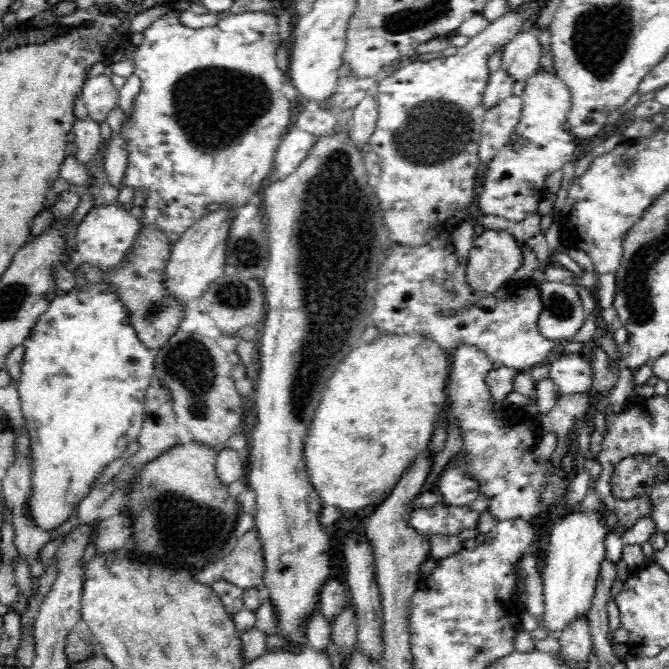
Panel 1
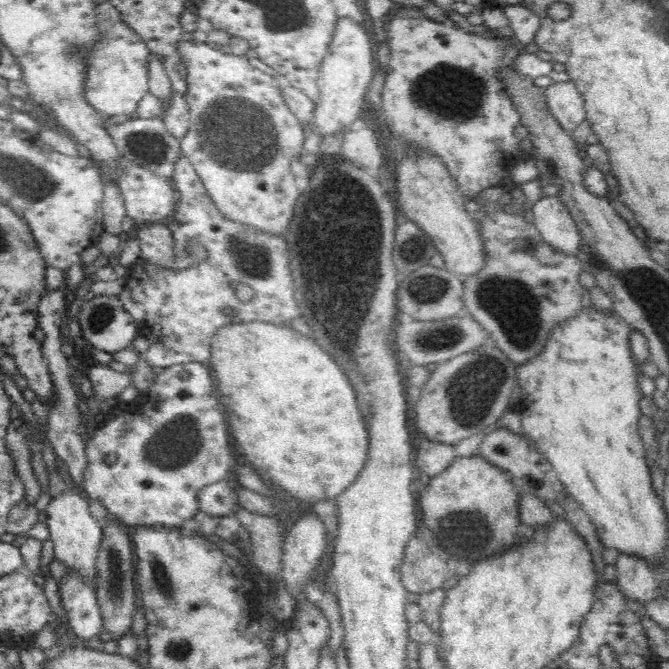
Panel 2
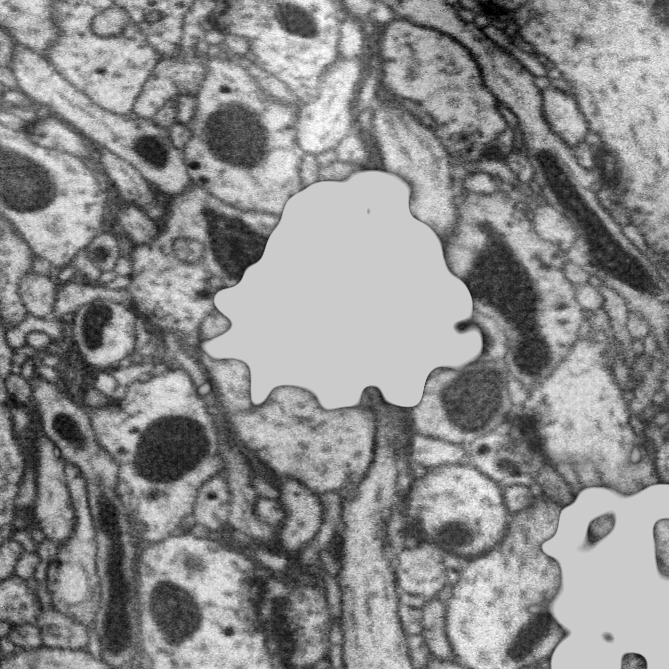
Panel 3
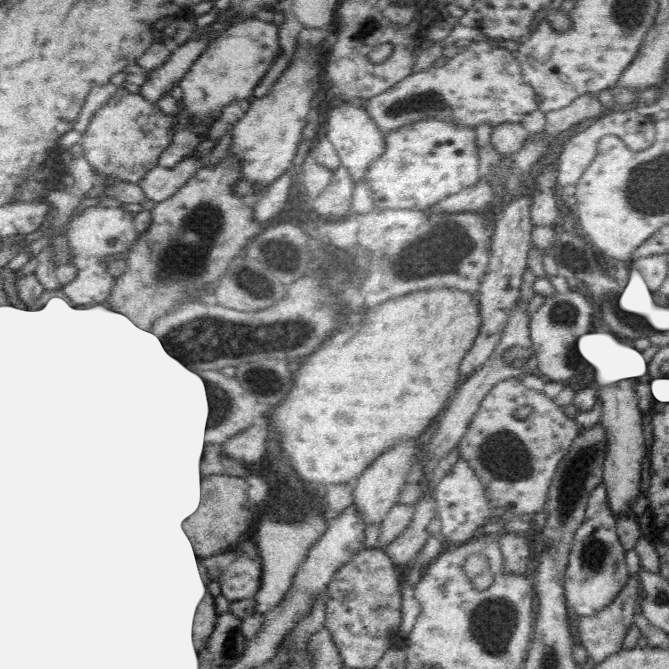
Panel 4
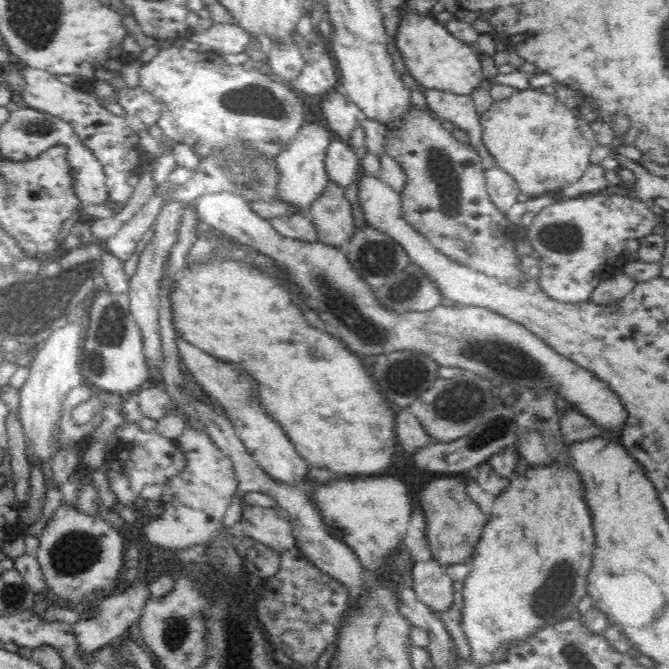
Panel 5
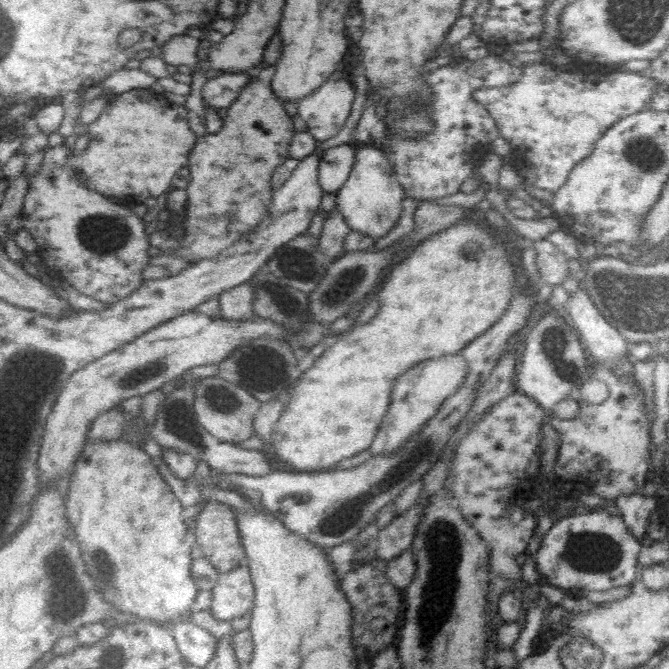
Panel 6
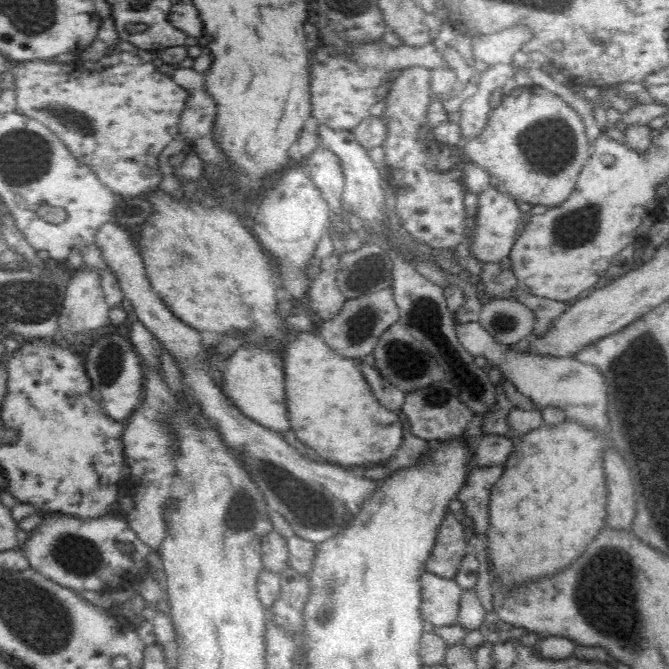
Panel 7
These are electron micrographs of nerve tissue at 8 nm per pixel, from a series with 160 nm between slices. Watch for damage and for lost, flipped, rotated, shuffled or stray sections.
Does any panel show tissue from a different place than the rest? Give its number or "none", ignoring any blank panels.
none

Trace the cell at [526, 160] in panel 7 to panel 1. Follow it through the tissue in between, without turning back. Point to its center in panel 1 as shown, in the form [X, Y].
[99, 96]

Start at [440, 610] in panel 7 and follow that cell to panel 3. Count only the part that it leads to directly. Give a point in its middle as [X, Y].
[421, 572]

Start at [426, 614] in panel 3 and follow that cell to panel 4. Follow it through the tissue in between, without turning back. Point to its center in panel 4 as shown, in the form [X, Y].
[225, 644]

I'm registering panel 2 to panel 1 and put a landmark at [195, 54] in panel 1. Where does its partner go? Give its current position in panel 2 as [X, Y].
[473, 54]

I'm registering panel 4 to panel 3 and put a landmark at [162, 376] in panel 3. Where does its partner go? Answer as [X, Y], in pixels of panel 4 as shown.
[506, 376]

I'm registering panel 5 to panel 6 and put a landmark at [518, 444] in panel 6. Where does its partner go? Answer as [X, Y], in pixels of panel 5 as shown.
[150, 444]

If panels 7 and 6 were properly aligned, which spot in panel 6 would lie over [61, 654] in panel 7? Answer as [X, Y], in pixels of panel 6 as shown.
[607, 654]

